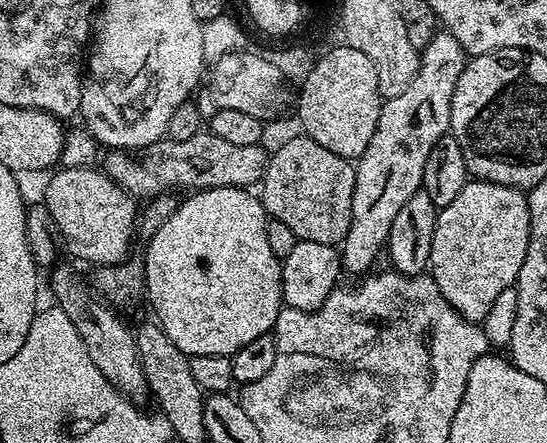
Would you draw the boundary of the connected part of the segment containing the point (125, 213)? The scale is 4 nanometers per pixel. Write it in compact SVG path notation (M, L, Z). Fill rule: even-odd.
M63 166L52 171L47 178L47 189L41 200L57 222L66 251L68 248L77 259L88 260L94 266L124 263L128 259L127 251L131 248L131 236L133 240L137 232L136 197L117 186L117 182L110 180L95 166Z

